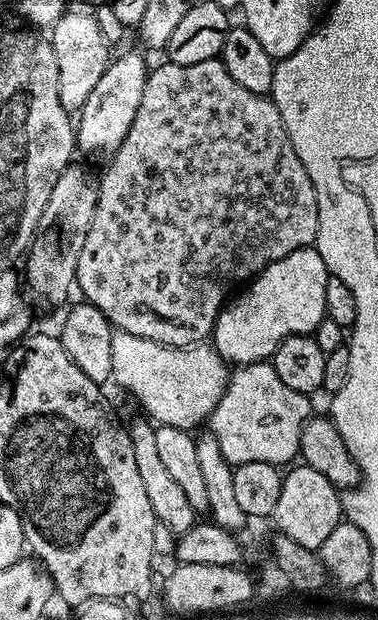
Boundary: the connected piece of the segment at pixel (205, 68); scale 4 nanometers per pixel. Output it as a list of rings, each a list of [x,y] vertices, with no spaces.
[[[220,59],[187,65],[163,63],[155,69],[153,66],[146,75],[144,99],[140,99],[136,119],[132,119],[132,127],[128,127],[124,143],[120,143],[109,161],[106,174],[102,181],[100,177],[97,182],[96,211],[92,215],[92,227],[88,227],[88,239],[84,239],[84,247],[80,250],[80,263],[76,263],[74,280],[77,292],[82,292],[86,296],[83,298],[96,306],[115,330],[128,335],[140,335],[140,339],[152,339],[176,348],[205,342],[214,332],[219,311],[235,290],[253,281],[260,271],[264,271],[264,267],[268,267],[268,263],[276,263],[276,259],[284,259],[284,255],[292,255],[292,251],[297,249],[311,248],[316,239],[316,191],[312,187],[312,179],[308,179],[308,171],[304,171],[304,163],[300,163],[288,139],[280,111],[269,96],[240,87],[240,83],[228,75],[228,67],[224,67]]]

